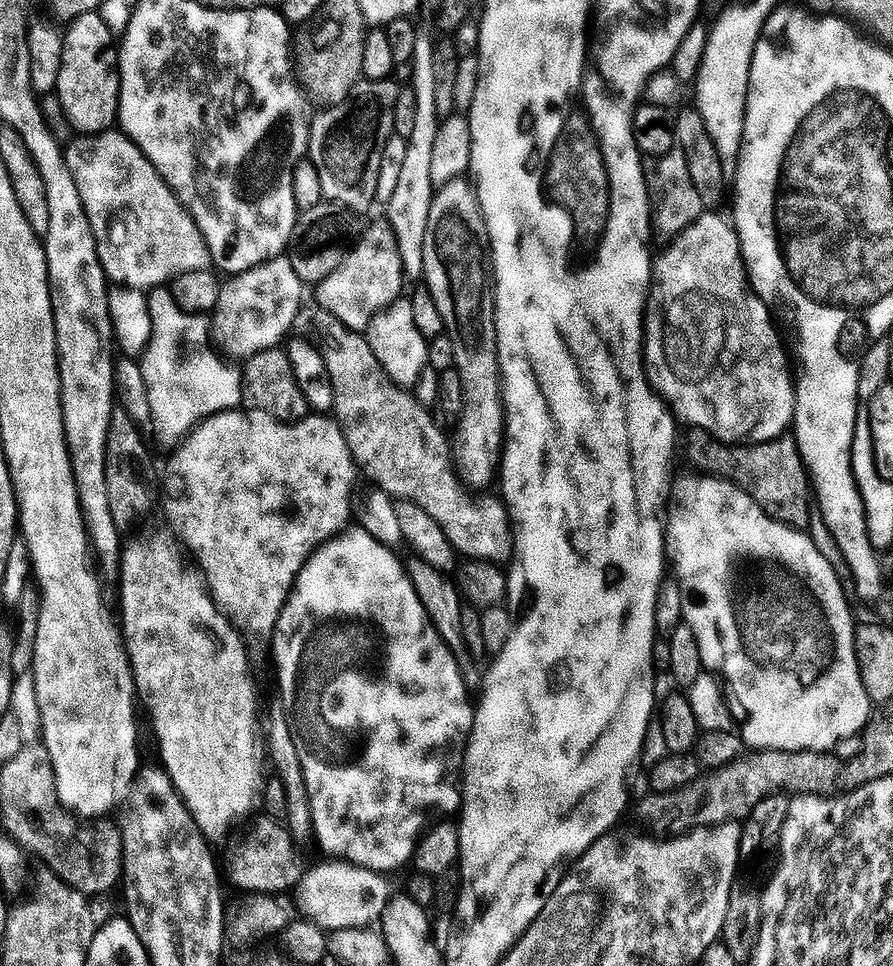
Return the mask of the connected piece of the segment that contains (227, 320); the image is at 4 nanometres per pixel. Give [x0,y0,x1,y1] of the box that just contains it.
[210,261,278,361]

